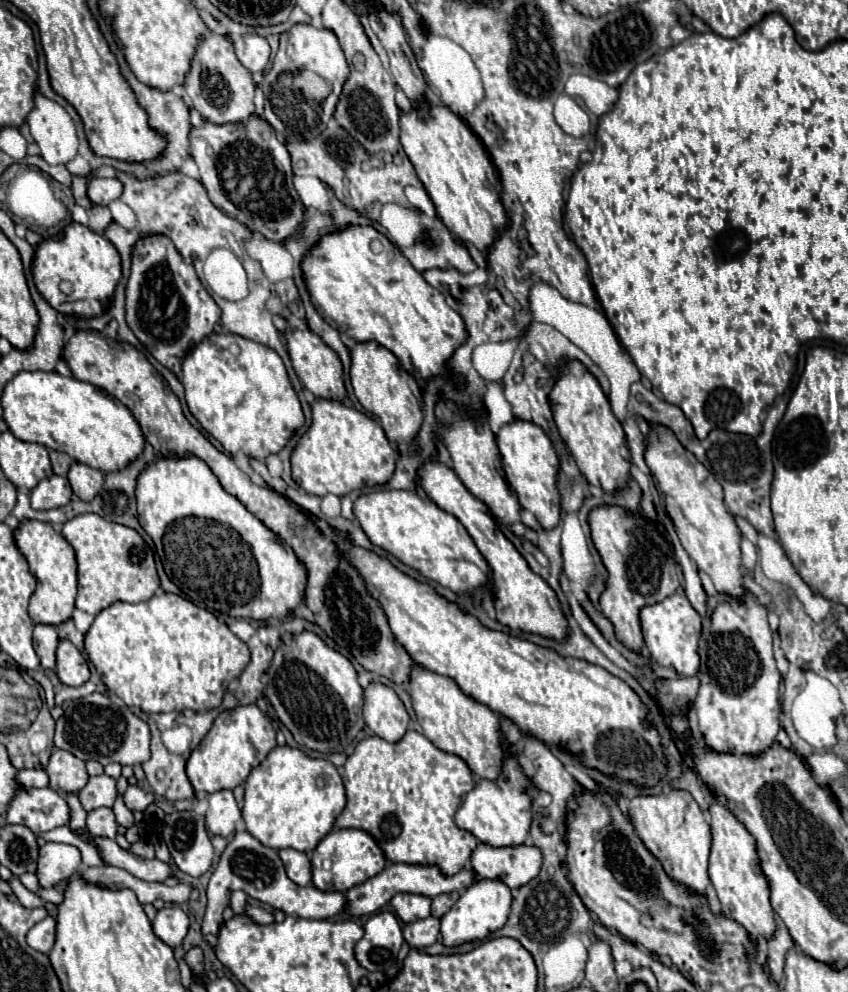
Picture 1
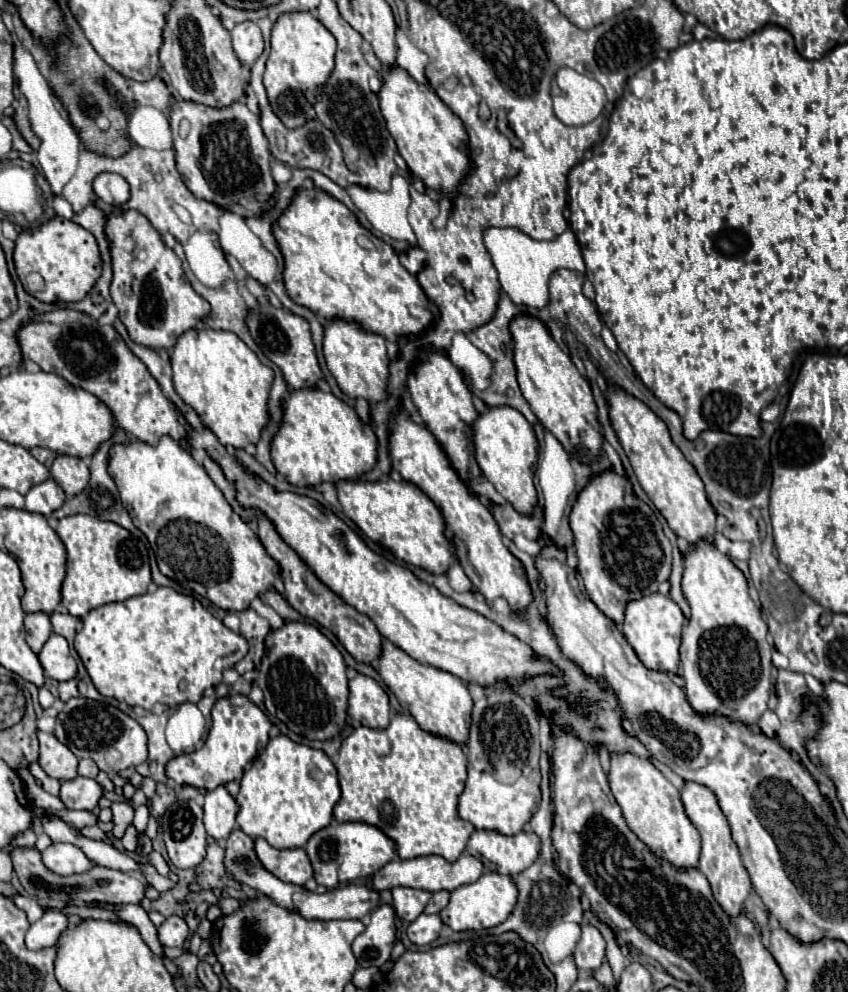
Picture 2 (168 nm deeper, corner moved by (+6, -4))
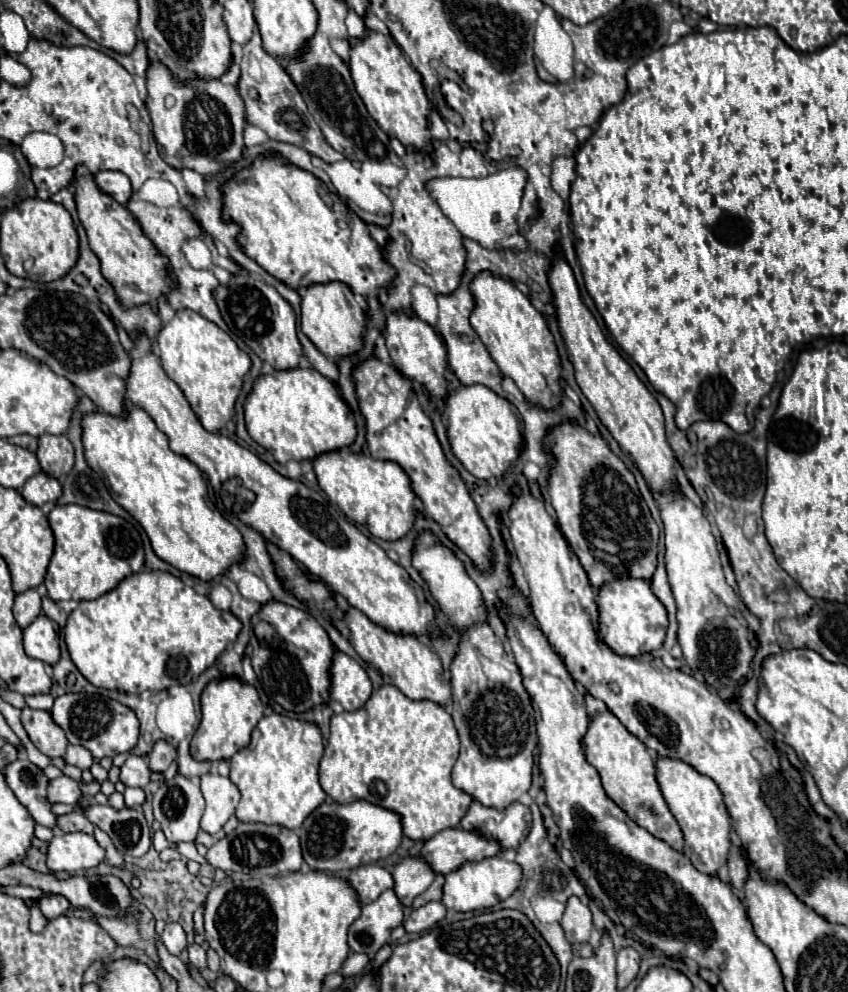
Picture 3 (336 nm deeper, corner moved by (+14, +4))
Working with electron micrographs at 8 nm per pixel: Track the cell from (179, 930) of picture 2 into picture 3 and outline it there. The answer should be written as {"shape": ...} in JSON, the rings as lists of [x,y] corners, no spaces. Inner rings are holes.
{"shape":[[[168,924],[166,930],[164,930],[164,934],[162,934],[162,942],[168,948],[168,952],[174,954],[174,956],[180,956],[182,950],[188,946],[186,934],[184,934],[184,930],[182,930],[180,924]]]}

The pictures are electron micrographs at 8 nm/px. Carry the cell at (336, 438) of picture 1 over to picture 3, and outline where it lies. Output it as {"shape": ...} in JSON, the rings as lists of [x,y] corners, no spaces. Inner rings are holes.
{"shape":[[[290,368],[262,374],[244,402],[248,434],[272,452],[278,464],[288,460],[312,460],[326,450],[350,446],[356,438],[356,422],[332,380],[314,368]]]}

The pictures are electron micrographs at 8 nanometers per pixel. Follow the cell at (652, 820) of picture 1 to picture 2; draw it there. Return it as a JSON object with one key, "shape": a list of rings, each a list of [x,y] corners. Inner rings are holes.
{"shape":[[[614,754],[610,758],[608,782],[616,802],[622,808],[626,824],[630,830],[654,852],[658,858],[666,858],[672,866],[680,870],[696,868],[700,856],[700,834],[684,812],[678,790],[666,780],[666,776],[652,766],[652,762],[642,760],[634,754]]]}

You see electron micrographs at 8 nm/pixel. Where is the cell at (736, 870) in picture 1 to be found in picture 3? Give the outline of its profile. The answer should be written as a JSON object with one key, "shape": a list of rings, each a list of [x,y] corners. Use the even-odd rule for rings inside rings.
{"shape":[[[658,756],[656,760],[656,780],[666,798],[666,804],[674,818],[678,820],[684,834],[684,854],[690,858],[696,870],[706,874],[716,874],[720,866],[726,864],[730,850],[730,814],[724,806],[724,798],[716,782],[690,764],[678,758]]]}

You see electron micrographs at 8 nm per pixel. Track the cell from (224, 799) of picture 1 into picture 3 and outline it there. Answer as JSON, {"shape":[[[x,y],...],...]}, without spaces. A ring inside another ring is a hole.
{"shape":[[[206,772],[200,778],[200,786],[206,800],[206,810],[200,826],[204,832],[214,836],[216,832],[222,830],[226,820],[234,814],[240,800],[240,790],[230,782],[230,778],[224,778],[212,772]]]}

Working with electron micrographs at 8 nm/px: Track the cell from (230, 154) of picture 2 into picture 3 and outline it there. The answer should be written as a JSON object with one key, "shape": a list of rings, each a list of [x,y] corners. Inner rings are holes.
{"shape":[[[150,60],[146,70],[146,108],[152,118],[152,132],[158,144],[160,156],[174,166],[192,168],[202,176],[214,176],[228,166],[228,162],[236,162],[242,156],[244,148],[244,102],[236,90],[236,86],[226,86],[220,80],[204,80],[194,78],[190,82],[180,82],[170,74],[170,70],[158,62]],[[174,96],[176,104],[172,108],[164,106],[164,98]]]}

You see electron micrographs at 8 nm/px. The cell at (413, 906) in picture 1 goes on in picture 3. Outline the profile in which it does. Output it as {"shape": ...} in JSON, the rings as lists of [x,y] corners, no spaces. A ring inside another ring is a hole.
{"shape":[[[408,856],[394,868],[394,892],[404,906],[412,906],[412,900],[422,894],[434,880],[436,872],[420,856]]]}

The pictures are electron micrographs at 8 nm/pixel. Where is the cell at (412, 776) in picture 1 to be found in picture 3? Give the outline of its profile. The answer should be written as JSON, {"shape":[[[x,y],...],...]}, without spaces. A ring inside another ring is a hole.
{"shape":[[[384,684],[368,698],[360,710],[334,714],[330,718],[330,738],[318,770],[320,784],[334,802],[344,804],[362,798],[376,806],[398,812],[404,818],[402,828],[408,838],[428,840],[440,830],[458,826],[472,802],[470,794],[458,790],[450,778],[458,750],[458,734],[444,706],[438,706],[430,700],[410,700],[396,686]]]}

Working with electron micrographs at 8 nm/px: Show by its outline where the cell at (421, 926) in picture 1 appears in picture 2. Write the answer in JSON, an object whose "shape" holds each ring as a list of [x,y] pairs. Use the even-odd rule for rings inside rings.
{"shape":[[[420,914],[406,930],[408,938],[412,944],[416,946],[426,946],[430,942],[434,942],[440,934],[440,928],[442,928],[442,920],[438,914]]]}

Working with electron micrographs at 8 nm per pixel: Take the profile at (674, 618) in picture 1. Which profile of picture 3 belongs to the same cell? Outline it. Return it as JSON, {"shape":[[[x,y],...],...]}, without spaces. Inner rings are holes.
{"shape":[[[616,578],[614,582],[602,584],[596,590],[596,604],[598,604],[600,638],[616,654],[638,656],[662,648],[666,628],[668,628],[666,608],[654,596],[648,582],[638,578]]]}

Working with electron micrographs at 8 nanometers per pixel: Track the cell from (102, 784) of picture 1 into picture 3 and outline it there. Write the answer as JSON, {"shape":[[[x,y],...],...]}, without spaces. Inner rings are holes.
{"shape":[[[60,776],[48,782],[48,800],[54,802],[64,802],[64,804],[74,804],[82,796],[82,790],[76,780],[68,776]]]}

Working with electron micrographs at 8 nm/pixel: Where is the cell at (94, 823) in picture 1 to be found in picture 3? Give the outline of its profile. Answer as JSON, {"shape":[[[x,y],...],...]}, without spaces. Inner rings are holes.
{"shape":[[[72,812],[72,814],[62,814],[58,816],[58,830],[60,832],[94,832],[94,824],[82,814],[82,812]]]}

